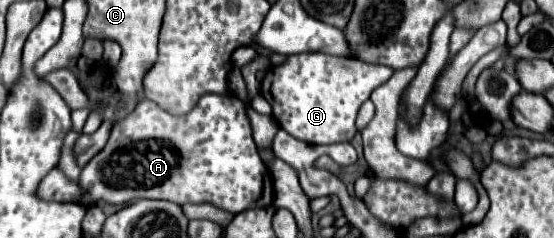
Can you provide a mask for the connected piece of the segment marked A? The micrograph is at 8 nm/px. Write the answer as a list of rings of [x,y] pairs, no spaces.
[[[207,93],[199,99],[197,105],[187,113],[187,115],[181,115],[181,117],[173,117],[169,115],[167,111],[161,111],[159,105],[155,105],[153,101],[149,99],[143,99],[135,109],[133,113],[129,113],[125,119],[121,119],[121,123],[113,123],[111,127],[111,133],[109,133],[109,139],[107,139],[107,145],[105,149],[101,149],[81,171],[81,177],[79,177],[79,183],[81,187],[85,187],[85,195],[81,195],[79,203],[85,203],[85,207],[89,205],[95,205],[99,201],[105,201],[105,203],[111,203],[111,205],[123,205],[127,201],[133,201],[133,199],[165,199],[165,201],[173,201],[177,205],[183,205],[183,203],[211,203],[215,205],[217,209],[223,209],[231,215],[237,215],[241,211],[247,211],[247,209],[257,209],[257,207],[269,207],[273,203],[273,179],[271,179],[271,173],[269,169],[265,167],[265,163],[261,161],[261,157],[257,155],[257,147],[253,143],[253,137],[251,137],[251,125],[249,125],[249,119],[245,115],[245,107],[243,103],[237,99],[237,97],[231,97],[231,95],[217,95],[217,93]]]

